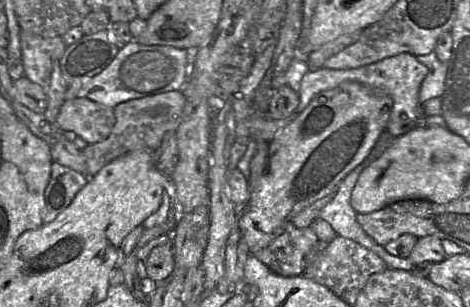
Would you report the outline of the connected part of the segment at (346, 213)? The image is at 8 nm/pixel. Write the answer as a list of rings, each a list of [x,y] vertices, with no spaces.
[[[363,161],[339,183],[334,198],[320,210],[318,217],[327,221],[337,235],[351,239],[373,251],[389,268],[410,271],[414,264],[409,257],[400,258],[388,253],[357,222],[357,212],[351,206],[350,198],[357,179],[365,167],[366,162]]]

